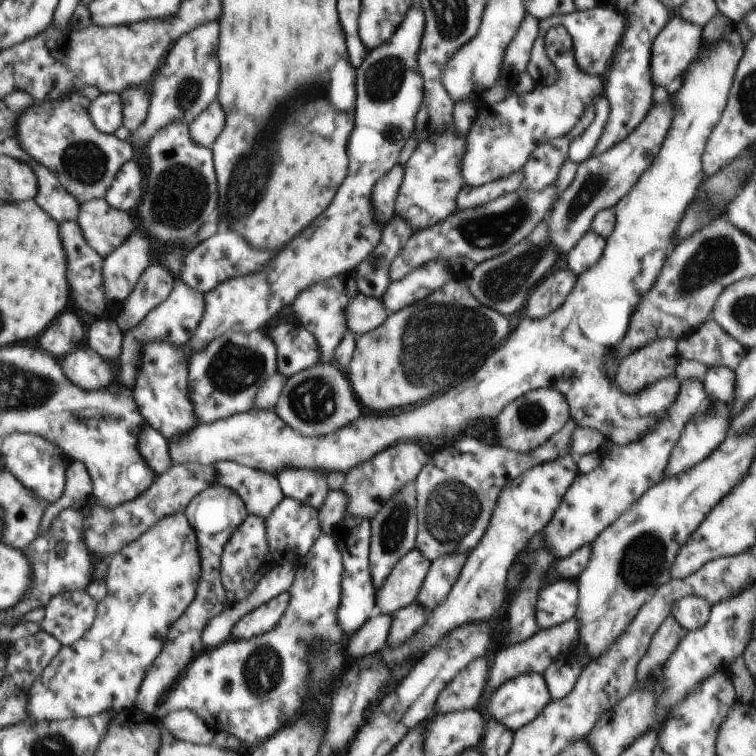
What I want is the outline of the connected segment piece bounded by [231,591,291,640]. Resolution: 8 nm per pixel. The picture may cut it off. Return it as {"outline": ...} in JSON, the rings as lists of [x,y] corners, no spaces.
{"outline":[[[289,591],[281,592],[278,596],[272,597],[269,601],[266,601],[262,606],[252,610],[242,616],[232,628],[231,638],[236,640],[250,640],[255,636],[266,634],[269,630],[272,630],[280,619],[290,602]]]}

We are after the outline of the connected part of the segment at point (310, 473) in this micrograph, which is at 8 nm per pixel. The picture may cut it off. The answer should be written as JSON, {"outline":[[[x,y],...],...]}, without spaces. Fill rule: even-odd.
{"outline":[[[284,468],[275,477],[286,497],[308,503],[317,511],[322,508],[329,493],[327,474],[322,474],[320,470]]]}

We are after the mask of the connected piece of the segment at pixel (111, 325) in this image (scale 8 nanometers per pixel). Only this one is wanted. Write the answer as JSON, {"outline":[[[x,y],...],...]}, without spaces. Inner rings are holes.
{"outline":[[[97,318],[88,330],[85,344],[90,349],[98,352],[108,364],[118,362],[122,352],[123,333],[117,321],[110,318]]]}

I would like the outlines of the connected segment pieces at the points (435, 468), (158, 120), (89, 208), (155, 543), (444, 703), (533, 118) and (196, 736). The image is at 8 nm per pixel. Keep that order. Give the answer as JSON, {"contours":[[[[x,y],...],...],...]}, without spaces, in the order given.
{"contours":[[[[574,420],[551,436],[532,454],[518,454],[500,445],[487,445],[472,436],[462,436],[452,444],[436,448],[428,462],[415,478],[417,498],[417,537],[415,548],[430,562],[436,558],[460,552],[468,554],[474,550],[491,519],[501,490],[524,474],[544,462],[552,462],[571,453]]],[[[208,22],[204,26],[198,26],[191,33],[184,34],[175,42],[170,52],[166,54],[166,61],[159,67],[154,80],[150,82],[152,85],[151,110],[143,125],[132,132],[130,139],[132,146],[142,150],[159,130],[162,130],[164,126],[171,125],[172,122],[183,122],[186,126],[189,126],[217,99],[220,73],[216,50],[218,50],[218,24],[216,22]]],[[[100,198],[80,205],[77,222],[88,246],[106,258],[132,236],[137,220],[132,213],[118,210],[106,198]]],[[[185,513],[171,514],[170,516],[161,518],[156,524],[153,524],[146,530],[142,536],[133,540],[130,544],[124,545],[124,548],[122,548],[120,552],[113,554],[110,558],[110,562],[112,563],[112,570],[108,570],[105,578],[107,594],[106,597],[99,602],[98,616],[95,617],[94,624],[91,626],[86,636],[79,638],[74,645],[62,645],[62,650],[52,658],[52,662],[43,670],[43,674],[39,680],[35,681],[35,686],[32,689],[31,698],[29,699],[29,711],[31,712],[30,717],[32,720],[38,720],[38,722],[44,722],[44,720],[48,720],[48,722],[64,721],[70,718],[84,718],[99,715],[106,713],[110,709],[112,709],[115,714],[130,710],[135,704],[139,690],[142,688],[147,669],[154,664],[156,658],[158,658],[163,650],[164,640],[166,640],[167,634],[169,633],[168,626],[174,625],[175,622],[179,620],[180,616],[184,614],[184,610],[190,608],[191,602],[195,600],[196,588],[202,570],[201,558],[195,529]]],[[[476,658],[468,663],[440,692],[436,708],[440,714],[475,709],[482,696],[489,677],[488,658]]],[[[564,26],[548,30],[545,49],[550,62],[559,73],[552,86],[539,86],[522,96],[512,93],[497,105],[480,104],[477,117],[467,132],[468,146],[462,158],[462,178],[466,186],[479,187],[513,172],[522,171],[538,146],[568,134],[600,94],[604,79],[586,74],[576,66],[572,38]]],[[[188,709],[172,711],[159,720],[162,728],[170,730],[182,742],[196,745],[209,745],[214,738],[214,730],[207,726],[202,716]]]]}

